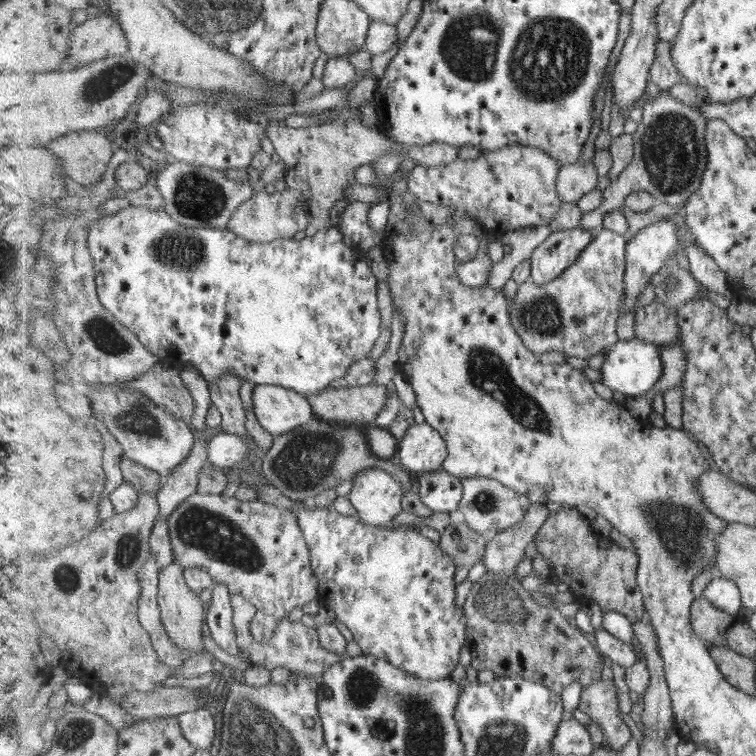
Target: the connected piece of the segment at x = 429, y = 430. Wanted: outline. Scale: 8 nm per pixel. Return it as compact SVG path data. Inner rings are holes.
M427 422L408 428L397 453L401 463L418 474L442 470L447 455L447 441Z

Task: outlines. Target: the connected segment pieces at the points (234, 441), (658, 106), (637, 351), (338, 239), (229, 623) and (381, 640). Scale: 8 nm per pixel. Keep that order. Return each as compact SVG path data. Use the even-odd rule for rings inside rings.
M220 432L208 441L208 462L227 470L250 456L249 441L237 433Z
M664 92L659 97L652 100L644 100L644 117L634 132L634 158L631 163L619 174L619 180L612 183L603 190L603 203L601 207L586 212L581 219L581 228L589 230L589 232L598 233L604 229L603 220L609 212L620 210L622 206L626 206L626 198L634 192L647 191L653 194L655 198L661 202L669 202L673 206L684 204L685 200L689 200L699 189L703 172L708 168L708 151L707 151L707 118L701 114L698 107L687 106L681 100L673 98L671 94Z
M637 338L619 341L608 351L604 351L604 355L601 368L602 384L627 397L633 398L649 392L663 376L663 347L653 342Z
M129 204L124 209L112 215L105 215L95 223L91 223L87 240L95 260L96 284L100 301L109 312L114 313L116 320L130 328L131 332L134 332L142 343L159 358L162 358L161 330L165 338L169 330L167 342L173 342L175 348L179 348L181 362L195 360L195 367L203 373L203 377L209 381L209 384L217 382L221 375L227 375L229 371L233 371L235 375L241 377L242 382L247 381L256 385L273 384L307 396L319 394L333 384L344 384L347 371L351 370L351 366L359 360L370 356L375 343L379 340L379 335L382 334L382 310L379 309L378 302L379 280L371 272L371 266L364 252L355 245L345 246L343 235L339 227L334 226L319 230L312 237L305 236L301 240L289 238L275 239L272 243L254 243L248 242L247 239L235 235L233 231L226 228L199 228L197 226L191 228L175 220L165 208L151 209Z
M222 583L213 584L212 590L206 616L206 630L212 634L217 649L227 650L239 656L240 649L237 643L235 621L233 621L232 595L229 588Z
M300 497L301 508L293 511L298 517L299 525L302 533L306 538L306 543L312 554L312 566L314 574L319 580L318 601L328 607L334 608L337 613L337 620L345 624L354 640L361 646L363 653L379 657L391 661L391 664L398 665L399 668L410 672L411 674L422 677L423 679L443 680L449 679L451 674L455 672L455 668L459 666L461 660L461 650L463 646L469 645L469 615L465 611L465 607L457 606L457 584L455 584L455 567L451 556L442 550L439 543L429 540L427 536L415 532L415 530L395 530L391 531L385 527L370 526L364 524L356 516L344 516L332 507L316 508L313 505L309 508L303 507L306 498Z

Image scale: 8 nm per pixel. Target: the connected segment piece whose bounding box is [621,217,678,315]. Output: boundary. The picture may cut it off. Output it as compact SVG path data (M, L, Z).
M668 217L643 227L627 241L627 246L625 246L625 260L627 260L625 262L625 289L627 289L628 298L626 304L621 308L621 315L637 306L641 289L645 288L651 282L651 277L676 254L677 245L677 228Z

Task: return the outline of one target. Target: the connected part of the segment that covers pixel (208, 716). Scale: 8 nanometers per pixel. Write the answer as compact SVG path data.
M211 706L181 713L178 718L183 734L195 750L207 750L215 742L215 718Z

